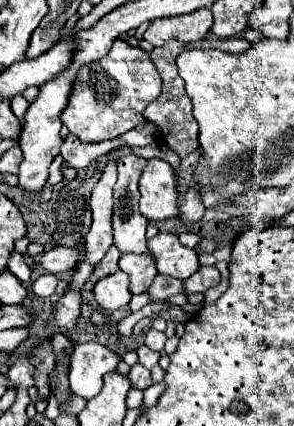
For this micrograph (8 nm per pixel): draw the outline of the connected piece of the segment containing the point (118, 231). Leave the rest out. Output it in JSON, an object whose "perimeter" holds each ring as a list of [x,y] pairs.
{"perimeter":[[[125,155],[119,159],[119,179],[113,187],[113,239],[115,247],[121,253],[147,253],[147,237],[145,227],[147,219],[139,213],[139,177],[145,169],[147,159],[137,155]]]}

